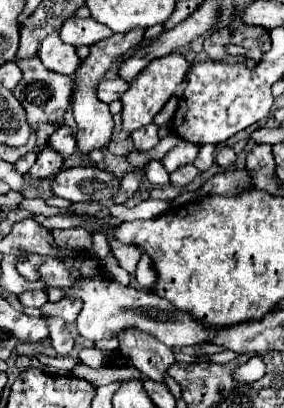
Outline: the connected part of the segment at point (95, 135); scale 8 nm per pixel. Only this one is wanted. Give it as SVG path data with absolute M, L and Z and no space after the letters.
M134 29L134 33L116 33L108 39L102 39L98 43L94 43L90 47L90 55L80 63L78 71L72 75L74 79L74 89L72 89L72 109L74 109L74 119L76 119L76 125L78 125L78 135L76 135L76 141L78 141L78 149L88 155L90 149L100 149L104 145L110 143L110 135L112 135L112 129L114 129L114 121L112 121L112 113L108 109L106 103L102 103L98 97L96 97L96 87L102 79L106 79L106 73L108 69L112 67L114 61L118 61L120 57L124 57L126 53L130 53L130 49L138 47L140 41L142 41L142 35L144 31L142 29Z

